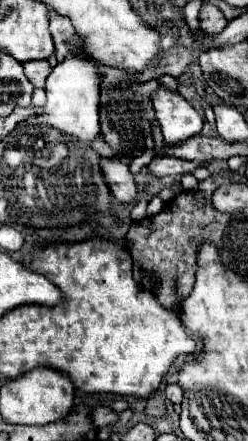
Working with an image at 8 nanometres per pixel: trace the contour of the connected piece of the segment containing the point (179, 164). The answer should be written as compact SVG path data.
M156 157L152 159L150 173L154 177L164 177L164 175L184 175L184 173L194 173L198 167L204 167L206 163L192 163L186 159L178 159L178 157Z

